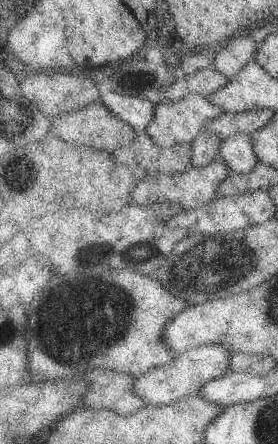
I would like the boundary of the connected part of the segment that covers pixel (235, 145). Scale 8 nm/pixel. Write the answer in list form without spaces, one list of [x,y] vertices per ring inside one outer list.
[[[236,134],[223,144],[221,158],[225,159],[233,174],[252,173],[261,162],[256,155],[255,138],[250,134]]]

